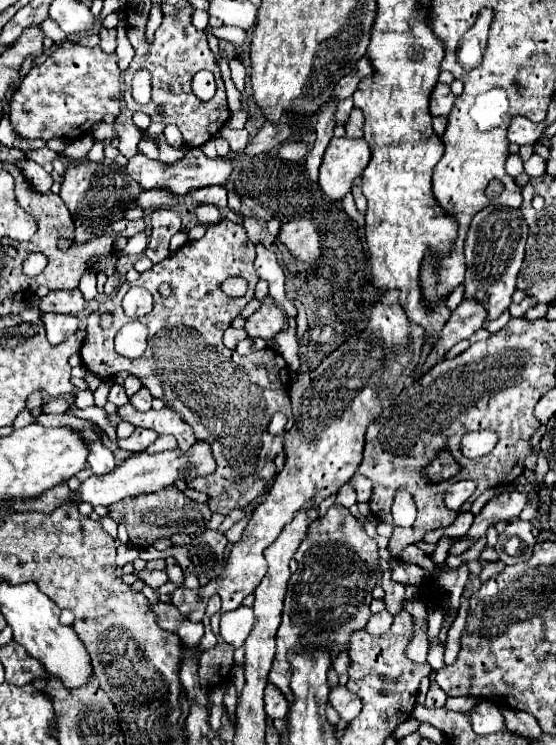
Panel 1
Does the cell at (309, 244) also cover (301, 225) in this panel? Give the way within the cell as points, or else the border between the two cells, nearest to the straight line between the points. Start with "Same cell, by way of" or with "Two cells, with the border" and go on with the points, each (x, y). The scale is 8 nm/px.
Same cell, by way of (301, 234)

